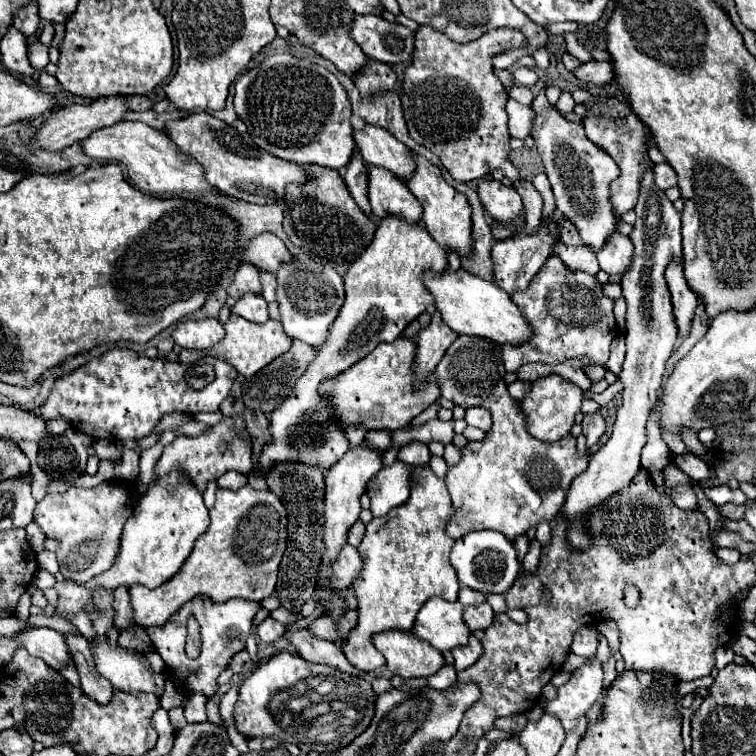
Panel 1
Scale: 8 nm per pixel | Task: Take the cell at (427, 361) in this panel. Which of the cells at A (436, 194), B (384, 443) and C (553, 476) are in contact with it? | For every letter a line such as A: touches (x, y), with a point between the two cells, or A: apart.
A: apart
B: apart
C: touches (445, 352)

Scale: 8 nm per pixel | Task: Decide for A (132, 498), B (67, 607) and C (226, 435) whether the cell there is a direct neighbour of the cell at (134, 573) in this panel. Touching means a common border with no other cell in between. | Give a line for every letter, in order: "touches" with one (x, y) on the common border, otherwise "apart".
A: touches (119, 544)
B: touches (86, 587)
C: touches (186, 475)

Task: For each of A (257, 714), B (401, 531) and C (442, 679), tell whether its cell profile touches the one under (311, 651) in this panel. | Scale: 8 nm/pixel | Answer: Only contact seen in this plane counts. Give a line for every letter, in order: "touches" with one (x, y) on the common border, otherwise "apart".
A: touches (342, 670)
B: touches (350, 662)
C: apart

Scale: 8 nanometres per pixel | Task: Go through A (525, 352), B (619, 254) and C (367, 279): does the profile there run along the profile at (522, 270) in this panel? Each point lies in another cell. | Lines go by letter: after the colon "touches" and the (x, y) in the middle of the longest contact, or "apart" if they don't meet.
A: touches (533, 277)
B: apart
C: apart

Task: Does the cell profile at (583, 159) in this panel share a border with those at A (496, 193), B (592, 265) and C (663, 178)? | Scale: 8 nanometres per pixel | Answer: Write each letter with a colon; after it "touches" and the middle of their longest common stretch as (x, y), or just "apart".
A: apart
B: touches (590, 248)
C: apart

